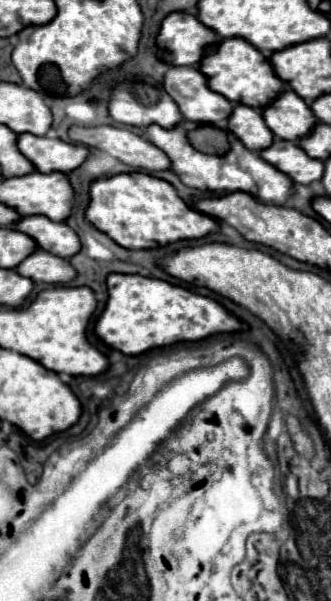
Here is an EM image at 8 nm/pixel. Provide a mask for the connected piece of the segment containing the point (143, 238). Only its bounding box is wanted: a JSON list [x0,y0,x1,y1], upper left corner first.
[87,173,219,249]

